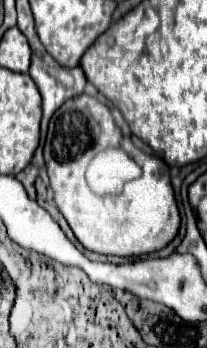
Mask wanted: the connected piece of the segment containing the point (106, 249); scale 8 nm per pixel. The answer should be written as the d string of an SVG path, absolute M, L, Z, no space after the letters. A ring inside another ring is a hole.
M73 97L55 111L43 153L55 203L85 249L101 255L137 257L165 249L179 233L181 215L169 177L169 165L157 155L147 155L135 147L131 137L125 137L115 125L109 107L101 105L95 97ZM109 147L121 147L129 153L143 169L143 175L137 185L125 185L123 193L117 197L91 195L85 181L87 165L99 151Z

